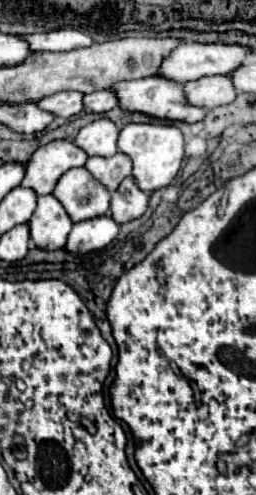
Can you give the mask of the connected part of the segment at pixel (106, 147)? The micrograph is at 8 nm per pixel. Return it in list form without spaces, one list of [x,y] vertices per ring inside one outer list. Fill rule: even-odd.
[[[99,118],[85,128],[75,138],[75,144],[81,146],[89,156],[113,156],[117,154],[119,126],[109,118]]]

